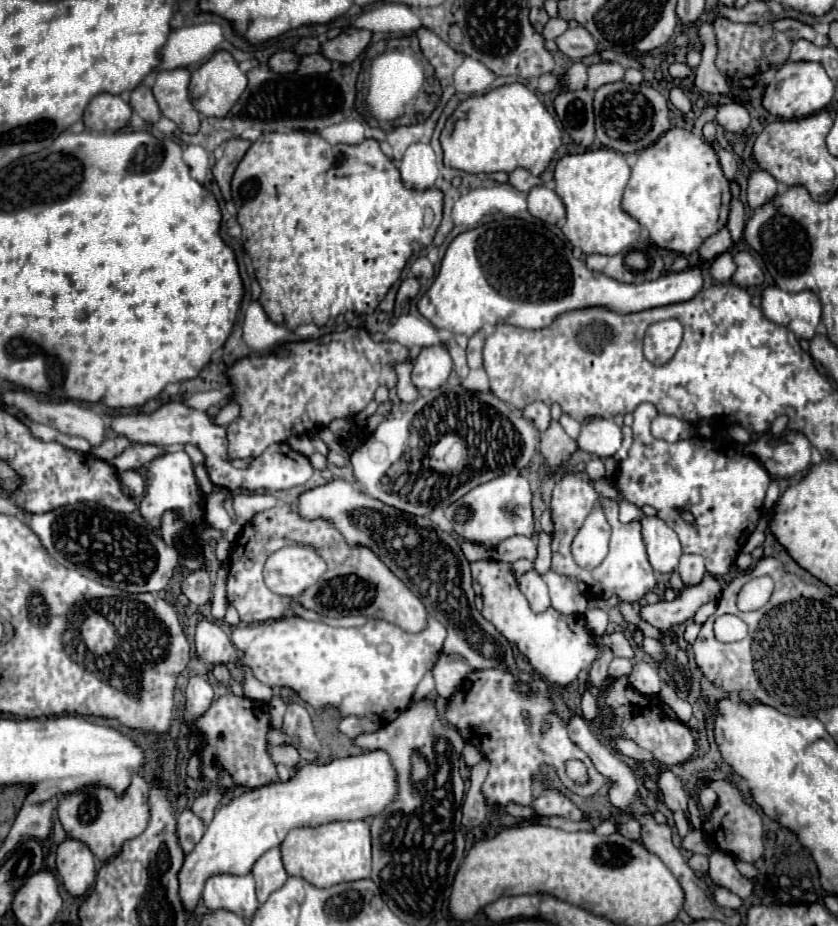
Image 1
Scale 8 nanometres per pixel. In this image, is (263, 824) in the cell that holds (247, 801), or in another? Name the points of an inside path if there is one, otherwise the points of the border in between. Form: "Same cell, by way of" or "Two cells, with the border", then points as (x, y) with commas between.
Same cell, by way of (262, 817)

